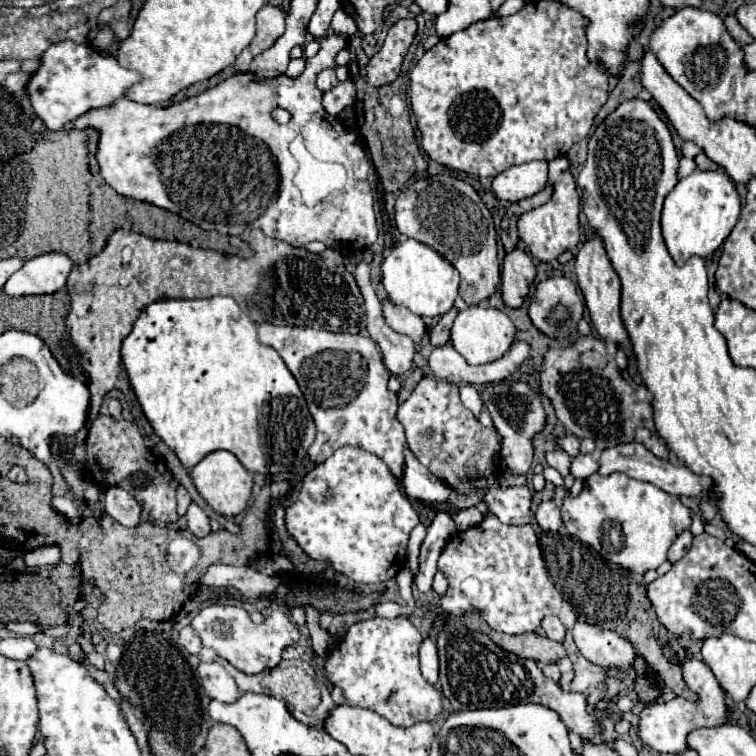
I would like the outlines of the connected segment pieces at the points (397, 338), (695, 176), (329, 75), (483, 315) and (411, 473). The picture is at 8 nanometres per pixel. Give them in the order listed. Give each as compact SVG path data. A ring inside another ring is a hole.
M360 262L356 266L356 282L362 290L364 304L366 304L366 316L368 316L368 332L372 340L380 346L384 354L384 364L392 374L406 374L412 366L414 358L414 344L408 336L394 332L384 316L382 316L382 304L378 296L374 294L370 286L370 266L366 262Z
M696 170L688 178L682 178L666 196L662 210L662 234L674 262L682 266L690 256L712 256L714 250L718 250L730 236L730 230L740 218L740 212L740 194L734 180L726 172Z
M334 68L322 70L322 72L318 74L318 78L316 78L316 86L318 86L322 92L338 86L338 78L336 78L336 74L334 74Z
M468 306L464 310L460 310L460 314L454 320L452 326L452 346L466 358L466 362L470 362L472 366L478 364L488 364L494 362L498 358L502 358L512 342L514 342L514 324L512 320L496 308L480 308L480 306Z
M408 446L404 448L404 456L406 456L406 468L402 474L402 488L404 494L410 500L420 500L420 502L448 502L450 496L450 486L446 482L442 482L440 478L436 478L434 474L430 474L418 460L416 456L408 450Z

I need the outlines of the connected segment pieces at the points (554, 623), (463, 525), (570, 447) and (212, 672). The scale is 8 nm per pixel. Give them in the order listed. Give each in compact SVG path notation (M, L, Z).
M546 616L542 620L542 628L544 628L544 632L546 632L546 636L550 640L556 640L556 642L562 642L564 640L566 630L564 630L564 626L562 626L562 622L560 622L558 616Z
M472 506L468 510L462 510L454 516L454 522L456 522L456 530L462 532L462 530L468 530L470 526L478 526L478 522L482 522L482 514Z
M566 435L564 438L556 440L558 448L562 448L570 457L575 457L579 454L580 440L572 435Z
M210 662L210 664L200 664L198 666L198 674L200 674L200 684L204 688L204 692L218 702L230 704L236 702L242 692L238 690L234 678L224 670L222 664L218 662Z

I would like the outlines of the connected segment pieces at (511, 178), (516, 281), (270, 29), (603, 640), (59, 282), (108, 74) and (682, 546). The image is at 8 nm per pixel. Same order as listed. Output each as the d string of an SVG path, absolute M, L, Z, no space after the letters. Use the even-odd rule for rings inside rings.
M534 160L528 164L512 166L506 172L498 174L492 182L492 190L498 196L498 200L518 202L544 190L546 182L548 182L548 162Z
M514 250L506 254L504 266L502 266L502 300L506 308L518 310L524 304L524 298L528 296L530 288L534 286L536 278L536 266L532 264L532 258L524 250Z
M264 6L258 14L256 14L256 38L252 40L252 44L238 56L236 60L236 70L238 72L246 72L248 64L252 62L254 56L262 54L262 50L268 50L286 30L286 18L284 12L276 6Z
M576 622L572 628L572 636L580 654L596 666L624 672L636 660L632 644L612 630L604 630L586 622Z
M50 252L26 260L26 264L4 284L8 296L52 294L66 286L74 262L62 252Z
M64 40L60 44L52 44L44 52L42 66L28 82L28 94L36 114L42 118L46 128L62 130L68 122L74 122L88 110L106 108L126 98L126 90L130 90L130 86L138 84L140 80L142 76L138 72L126 70L112 56L102 54L92 46Z
M682 530L682 534L678 534L678 538L672 542L672 546L670 546L670 550L668 550L668 560L670 562L676 562L676 560L680 560L686 552L688 552L688 548L690 548L690 544L692 544L692 532L690 530Z

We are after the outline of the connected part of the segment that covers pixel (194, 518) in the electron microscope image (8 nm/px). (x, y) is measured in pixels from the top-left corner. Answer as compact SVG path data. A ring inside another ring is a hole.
M190 504L188 512L186 512L186 520L188 520L188 530L198 536L204 538L206 534L210 534L210 518L204 514L204 510L198 504Z

